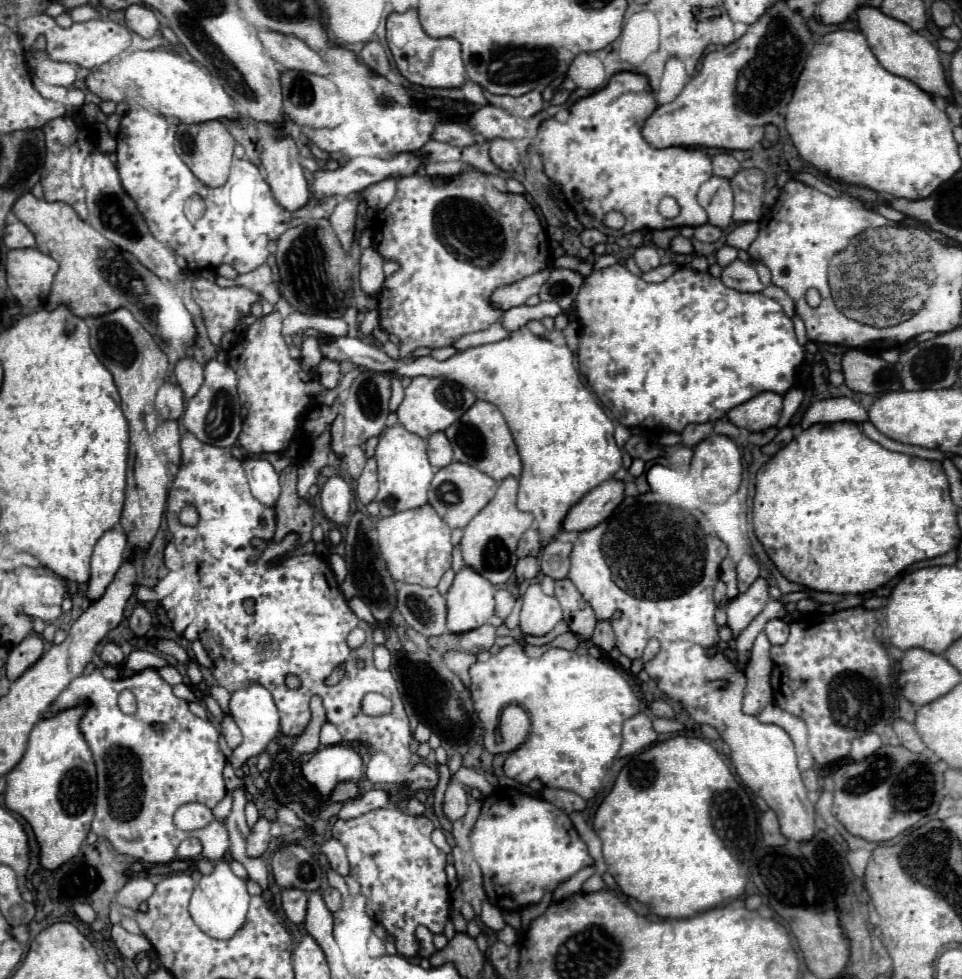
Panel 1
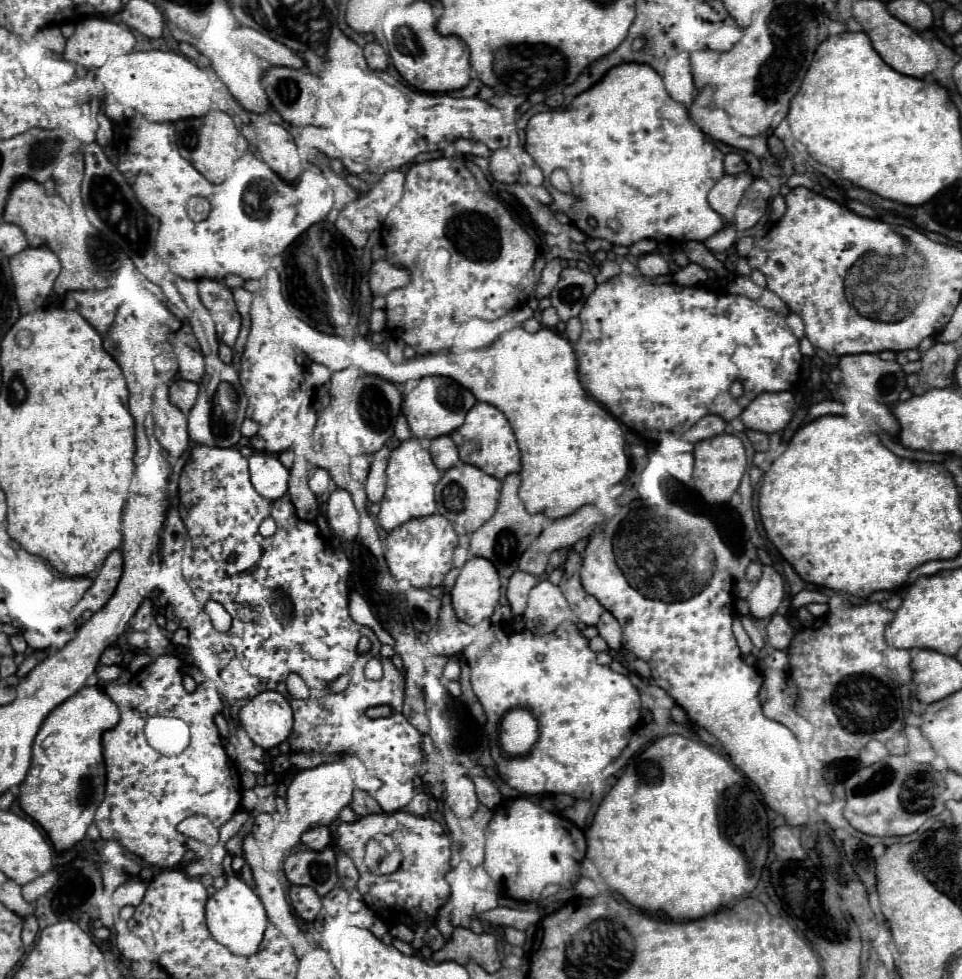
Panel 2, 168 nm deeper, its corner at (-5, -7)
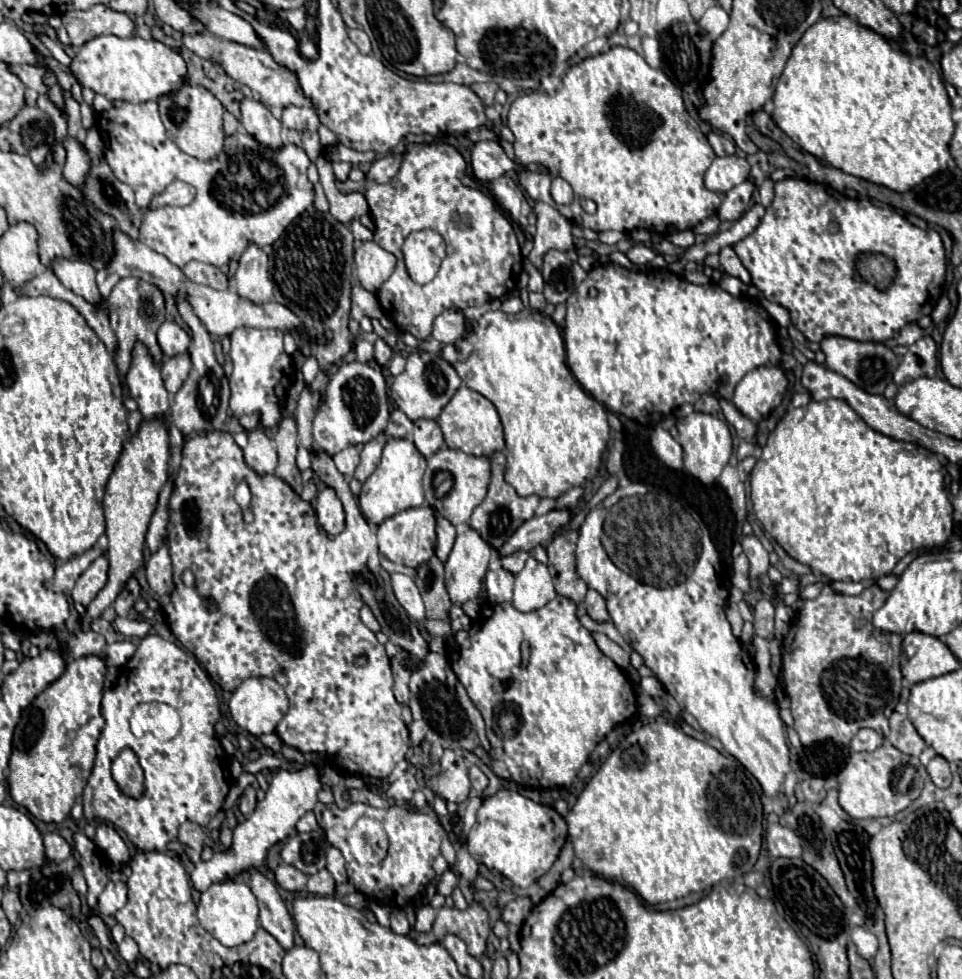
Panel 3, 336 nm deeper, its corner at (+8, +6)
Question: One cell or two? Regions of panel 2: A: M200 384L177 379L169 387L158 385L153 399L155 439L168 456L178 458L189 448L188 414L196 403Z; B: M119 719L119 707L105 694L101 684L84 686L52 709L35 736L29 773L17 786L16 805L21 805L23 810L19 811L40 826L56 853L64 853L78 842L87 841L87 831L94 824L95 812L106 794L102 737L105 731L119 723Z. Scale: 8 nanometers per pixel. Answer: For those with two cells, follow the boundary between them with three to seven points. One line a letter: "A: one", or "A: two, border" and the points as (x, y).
A: two, border (169, 387), (168, 399), (187, 414)
B: one

